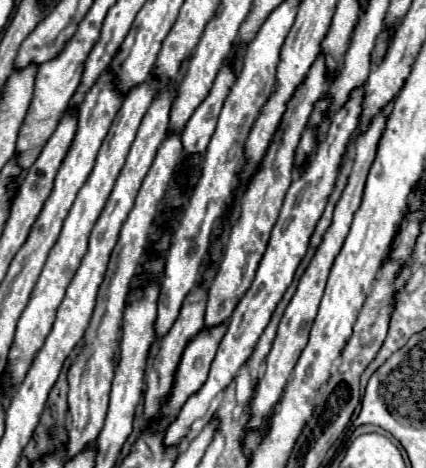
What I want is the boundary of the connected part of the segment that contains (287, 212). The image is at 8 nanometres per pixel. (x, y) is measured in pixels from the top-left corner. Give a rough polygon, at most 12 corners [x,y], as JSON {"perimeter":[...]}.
{"perimeter":[[365,85],[291,183],[205,385],[169,425],[187,437],[251,357],[307,253],[361,123]]}

